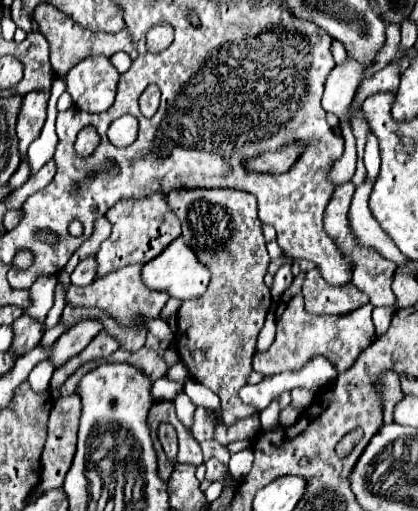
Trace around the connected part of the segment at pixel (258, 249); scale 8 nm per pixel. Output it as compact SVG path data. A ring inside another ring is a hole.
M176 188L168 192L168 204L182 222L182 238L196 252L198 260L208 266L212 280L208 290L194 298L184 300L178 310L178 332L176 332L176 352L180 360L190 370L190 376L210 388L222 402L222 420L226 426L238 420L254 416L258 410L242 404L238 390L246 384L252 372L252 356L256 354L256 338L264 326L266 312L270 308L270 290L264 284L264 274L268 270L268 252L264 236L260 232L260 220L256 212L256 198L248 192L232 188Z

